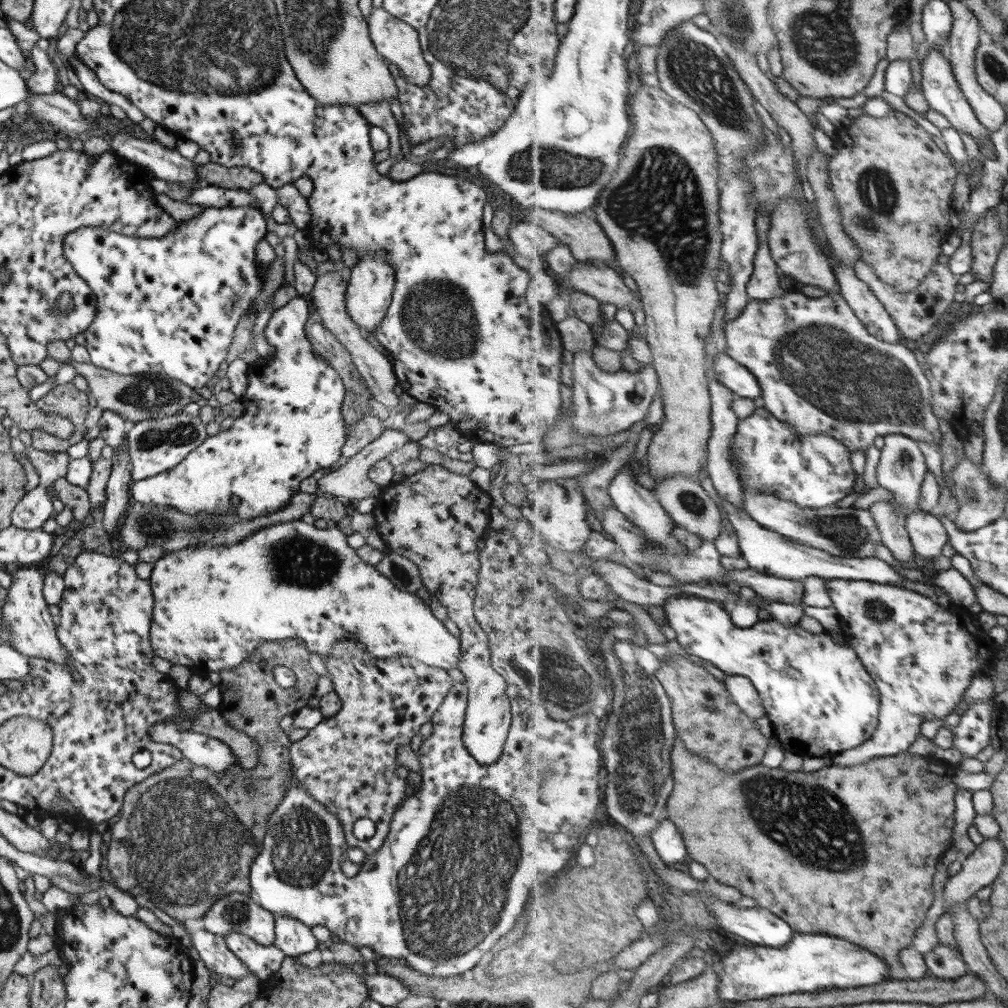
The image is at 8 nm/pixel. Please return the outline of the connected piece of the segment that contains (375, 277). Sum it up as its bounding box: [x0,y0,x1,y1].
[345,254,394,334]

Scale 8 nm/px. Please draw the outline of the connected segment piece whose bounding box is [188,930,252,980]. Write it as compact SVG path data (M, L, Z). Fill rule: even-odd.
M201 930L188 932L199 958L207 970L218 976L230 976L235 980L245 978L252 972L227 947L224 937Z

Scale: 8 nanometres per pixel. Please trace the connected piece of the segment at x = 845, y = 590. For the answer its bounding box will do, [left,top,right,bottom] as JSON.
[825,580,997,766]

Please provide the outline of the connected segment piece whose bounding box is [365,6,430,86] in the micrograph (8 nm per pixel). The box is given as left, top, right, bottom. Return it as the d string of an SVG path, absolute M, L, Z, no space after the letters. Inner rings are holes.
M372 6L371 12L366 16L366 25L368 35L378 52L379 56L386 62L395 64L405 78L405 83L413 86L425 86L429 81L430 70L428 64L424 61L421 49L418 43L418 34L416 30L405 24L401 19L391 16L381 7Z

